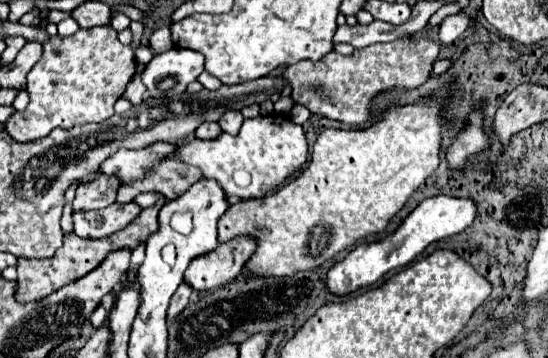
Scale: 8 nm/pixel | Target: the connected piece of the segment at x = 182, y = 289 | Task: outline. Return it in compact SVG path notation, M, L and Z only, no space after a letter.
M182 282L182 284L178 286L178 290L174 292L172 300L170 300L170 306L168 306L168 320L172 320L174 316L178 316L178 314L188 306L190 294L192 294L192 288Z

